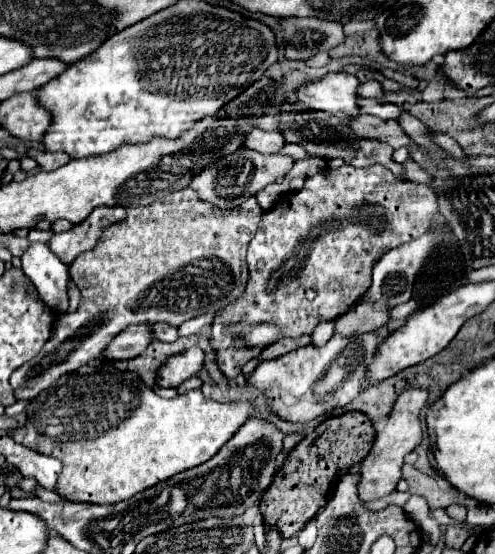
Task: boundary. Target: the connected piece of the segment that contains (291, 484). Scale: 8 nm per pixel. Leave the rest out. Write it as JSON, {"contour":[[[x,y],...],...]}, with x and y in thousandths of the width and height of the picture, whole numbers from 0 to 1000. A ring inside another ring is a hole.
{"contour":[[[701,744],[681,755],[648,762],[628,783],[620,783],[592,816],[576,827],[552,874],[527,899],[527,928],[535,949],[564,953],[576,971],[600,964],[640,924],[661,910],[661,892],[673,870],[697,859],[713,838],[725,838],[749,812],[758,794],[758,773],[741,747]]]}

